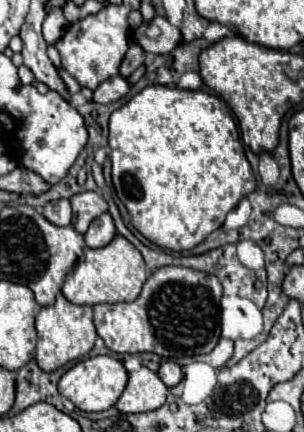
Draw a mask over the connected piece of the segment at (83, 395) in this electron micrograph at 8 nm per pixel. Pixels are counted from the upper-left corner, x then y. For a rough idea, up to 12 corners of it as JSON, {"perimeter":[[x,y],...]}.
{"perimeter":[[112,356],[70,368],[58,390],[84,412],[116,404],[128,372]]}

